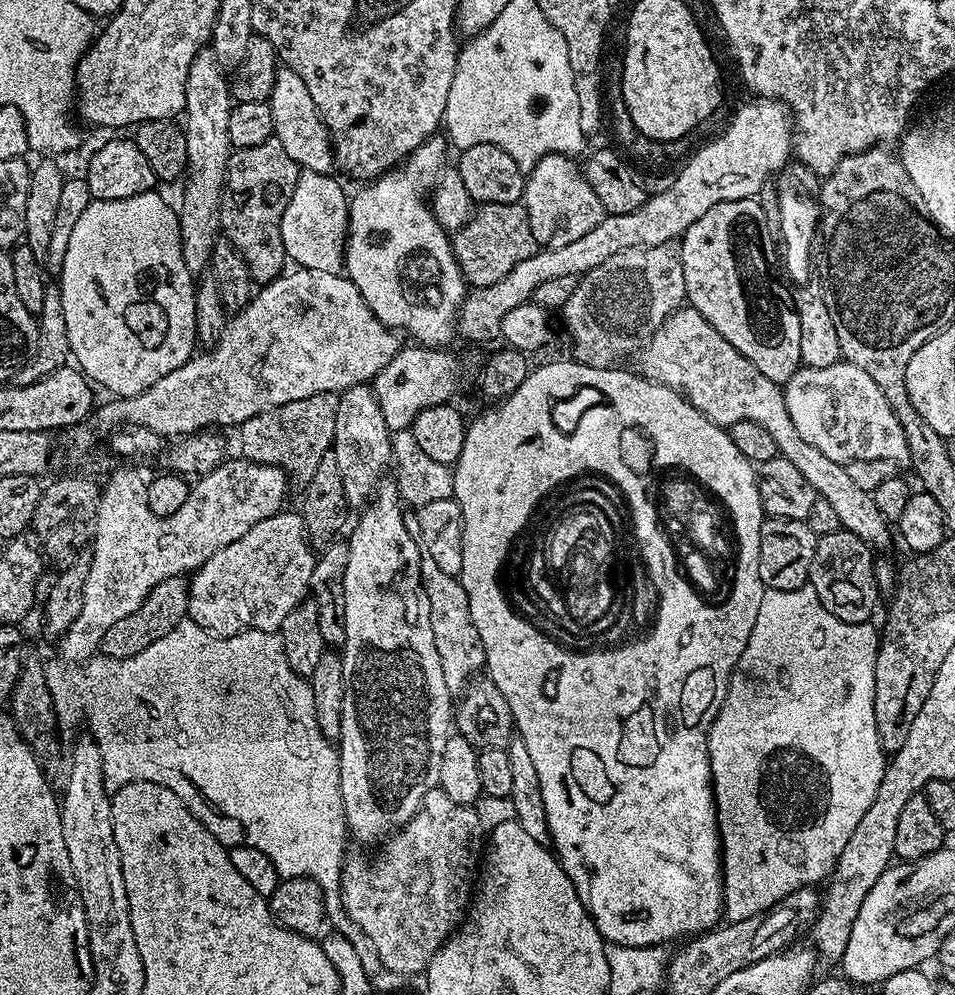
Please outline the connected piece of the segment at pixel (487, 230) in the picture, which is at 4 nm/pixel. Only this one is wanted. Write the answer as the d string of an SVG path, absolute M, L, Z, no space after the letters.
M523 203L519 204L482 204L473 211L472 218L467 227L458 233L459 239L464 239L464 248L468 253L463 253L460 268L464 272L464 279L473 289L481 290L490 287L512 270L524 259L530 258L538 251L534 238L534 230L530 230L530 218L526 214Z

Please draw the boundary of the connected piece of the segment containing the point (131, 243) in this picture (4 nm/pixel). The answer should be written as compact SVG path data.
M156 190L139 192L137 196L127 196L121 200L99 201L95 198L82 210L82 218L74 225L70 246L66 246L66 258L64 259L64 271L59 277L62 306L66 318L66 329L69 334L69 346L71 355L81 372L88 377L93 385L101 384L104 388L112 391L113 397L133 396L142 394L158 378L166 378L170 370L178 370L188 360L192 359L198 348L195 324L195 296L197 285L194 283L194 276L187 269L186 262L183 261L183 250L180 245L179 215L175 207L172 208L156 193Z

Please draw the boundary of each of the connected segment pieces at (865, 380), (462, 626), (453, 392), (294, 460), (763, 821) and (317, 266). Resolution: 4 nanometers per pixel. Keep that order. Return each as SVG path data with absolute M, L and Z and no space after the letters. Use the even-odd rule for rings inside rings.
M833 362L825 367L828 372L820 372L820 404L828 408L828 416L820 416L820 424L816 424L816 416L812 416L812 367L797 368L784 388L790 418L806 442L818 446L826 458L834 458L834 462L845 466L860 456L876 457L876 452L906 447L902 426L886 394L882 394L878 382L874 382L866 370L847 362Z
M425 551L420 554L420 577L426 590L426 599L430 602L430 626L434 626L434 646L438 646L442 674L446 678L448 691L456 694L477 675L475 672L479 668L481 671L485 667L484 643L472 621L469 597L459 579L445 574L438 562L434 562L434 558L430 558L430 554Z
M434 346L411 347L397 350L370 384L391 432L407 432L422 410L455 401L460 387L468 380L459 358L448 352L452 350L439 350Z
M335 392L314 394L310 398L298 398L298 402L286 402L286 406L274 406L246 418L238 426L240 432L239 455L266 466L281 468L297 485L303 486L314 478L322 454L331 452L334 442L334 425L338 415L339 395Z
M805 586L798 590L774 590L770 588L765 591L762 606L758 606L758 618L754 622L754 630L750 634L748 645L745 646L739 662L736 663L736 671L732 673L732 681L728 683L728 693L718 710L718 718L708 732L708 757L710 758L710 770L712 771L712 793L718 798L716 822L720 826L720 842L723 851L726 853L726 901L723 911L725 917L739 918L742 916L750 918L754 914L765 912L767 908L772 908L782 898L786 898L786 894L790 894L794 890L819 885L819 880L827 881L836 870L836 863L842 854L842 850L846 850L846 842L850 842L850 838L854 834L854 826L858 826L858 822L862 822L862 814L866 814L866 810L870 810L870 802L874 802L874 794L878 794L878 786L882 782L882 774L886 763L886 753L880 744L878 726L874 722L874 666L876 665L876 652L880 649L880 636L877 629L875 632L872 627L871 623L851 624L834 618L834 614L830 614L830 610L826 610L826 606L822 606L818 594L811 586ZM764 728L772 728L772 736L780 736L780 728L804 728L804 744L796 744L796 736L788 736L788 744L772 744L772 752L756 752L756 736L764 736Z
M310 171L300 172L300 181L294 190L286 212L282 214L281 234L285 243L285 254L293 265L310 272L339 273L344 266L344 245L348 234L348 206L349 193L344 193L344 188L335 180L335 175L329 173L316 173Z

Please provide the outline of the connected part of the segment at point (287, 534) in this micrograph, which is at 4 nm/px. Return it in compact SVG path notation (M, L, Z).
M281 510L275 516L258 522L238 542L222 546L214 558L210 558L201 568L191 573L188 585L187 619L207 630L217 638L236 636L239 632L255 630L257 632L279 633L286 614L301 604L310 592L310 578L314 574L317 557L304 530L304 519L299 511Z

